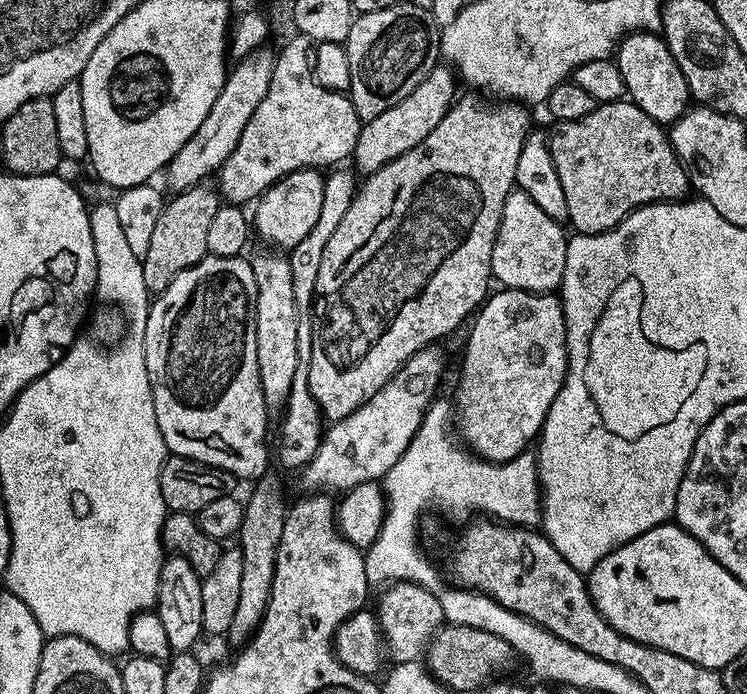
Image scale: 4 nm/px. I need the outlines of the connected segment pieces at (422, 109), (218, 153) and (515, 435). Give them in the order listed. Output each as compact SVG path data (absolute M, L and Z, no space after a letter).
M437 63L436 68L430 70L430 74L422 78L422 82L418 82L418 86L410 90L410 94L406 94L406 98L402 98L402 102L394 102L390 110L382 110L378 118L363 121L356 149L351 154L351 159L356 160L355 171L360 174L377 172L382 166L386 166L386 162L394 162L394 158L406 154L406 150L421 147L430 130L434 130L434 126L438 126L442 118L446 118L446 114L456 103L456 84L458 85L458 77L455 71L447 63Z
M257 50L243 57L236 69L227 73L222 90L210 106L210 114L206 114L206 122L194 130L190 142L174 154L174 158L168 163L166 177L173 193L185 192L187 188L193 188L195 184L207 181L208 175L219 173L220 167L234 154L238 146L238 138L242 138L242 130L246 130L246 122L250 122L250 114L258 110L262 98L266 98L266 90L270 90L270 78L274 74L277 53Z
M513 288L496 291L480 305L471 321L472 329L464 344L464 361L460 364L460 381L456 384L454 424L459 439L480 459L501 464L529 451L528 443L539 437L550 402L558 398L558 390L562 390L568 373L568 343L559 295Z

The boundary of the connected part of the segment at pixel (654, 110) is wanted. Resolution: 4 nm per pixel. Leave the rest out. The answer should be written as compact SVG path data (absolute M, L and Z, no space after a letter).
M630 32L620 41L614 53L618 70L622 70L622 82L627 99L637 104L650 118L662 126L671 126L688 111L690 97L686 78L674 62L674 54L666 46L663 35L654 32Z

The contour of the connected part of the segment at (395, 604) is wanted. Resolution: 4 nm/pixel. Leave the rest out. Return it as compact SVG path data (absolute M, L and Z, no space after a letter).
M410 580L395 582L380 596L380 605L374 608L380 630L384 634L384 643L389 657L396 664L405 664L411 660L420 660L427 653L430 642L446 623L439 595L421 584Z

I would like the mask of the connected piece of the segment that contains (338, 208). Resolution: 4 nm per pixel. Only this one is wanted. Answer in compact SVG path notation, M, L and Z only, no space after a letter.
M344 166L329 171L324 177L322 214L318 214L318 222L314 222L314 230L310 230L310 234L306 234L306 238L302 238L302 242L298 242L298 246L294 246L288 256L290 274L294 274L294 302L298 302L298 370L294 374L294 386L290 389L290 402L282 416L284 425L280 428L280 460L288 468L297 468L297 470L307 468L320 445L322 413L316 404L316 399L310 394L308 385L318 266L322 266L322 253L326 250L326 242L330 242L330 234L338 230L338 222L342 222L346 210L350 210L352 199L355 198L357 191L358 176L355 171L347 172Z

